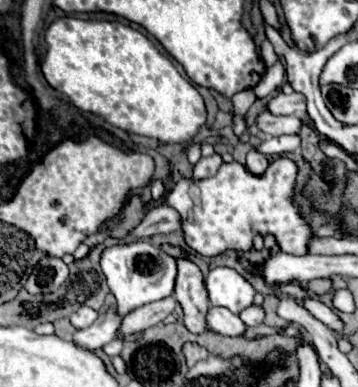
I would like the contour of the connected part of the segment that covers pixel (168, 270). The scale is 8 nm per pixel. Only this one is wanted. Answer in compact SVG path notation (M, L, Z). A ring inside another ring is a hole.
M134 241L130 245L126 243L126 245L114 245L114 247L104 249L100 265L106 275L108 287L112 295L116 297L118 315L126 315L142 305L166 299L174 293L176 275L178 275L176 259L164 253L160 247L154 247L146 241Z

